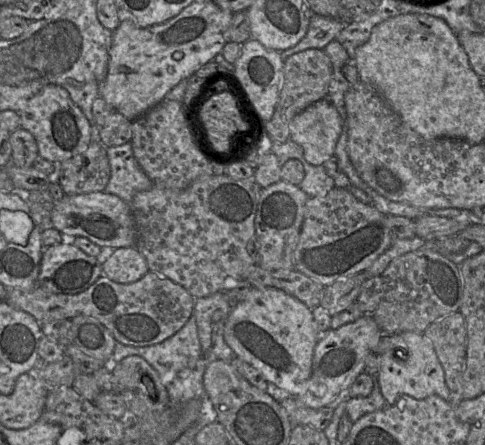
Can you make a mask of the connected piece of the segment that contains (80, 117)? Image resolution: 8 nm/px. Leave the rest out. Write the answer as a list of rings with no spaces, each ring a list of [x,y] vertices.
[[[48,84],[32,96],[20,111],[21,128],[29,131],[38,146],[38,155],[59,164],[84,152],[93,140],[90,122],[81,109],[72,101],[66,89]]]

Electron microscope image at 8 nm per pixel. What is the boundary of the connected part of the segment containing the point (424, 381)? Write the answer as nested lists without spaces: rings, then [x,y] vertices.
[[[400,333],[401,350],[404,359],[396,357],[396,350],[389,349],[379,355],[379,371],[377,374],[381,394],[388,405],[393,405],[401,395],[408,395],[417,400],[437,395],[444,400],[449,400],[451,391],[446,385],[443,367],[437,357],[434,346],[423,333]]]

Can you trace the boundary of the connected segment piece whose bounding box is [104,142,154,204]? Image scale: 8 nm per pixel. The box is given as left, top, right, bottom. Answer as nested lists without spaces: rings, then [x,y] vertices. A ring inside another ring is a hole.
[[[130,142],[107,147],[106,153],[110,165],[110,178],[104,190],[106,193],[116,195],[130,204],[137,192],[154,186],[135,159]]]

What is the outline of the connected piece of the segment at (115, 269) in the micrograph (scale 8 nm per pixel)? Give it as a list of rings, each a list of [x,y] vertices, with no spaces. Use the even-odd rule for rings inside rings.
[[[134,246],[115,248],[101,267],[102,275],[122,284],[136,282],[149,271],[146,259]]]

